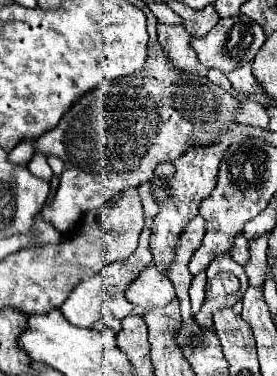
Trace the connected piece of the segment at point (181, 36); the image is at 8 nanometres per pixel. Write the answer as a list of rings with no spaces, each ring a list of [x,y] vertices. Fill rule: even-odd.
[[[160,23],[158,25],[158,41],[164,47],[164,51],[174,67],[190,71],[190,73],[198,73],[198,75],[208,73],[208,69],[204,69],[204,65],[200,65],[196,53],[190,47],[192,35],[188,35],[182,25]]]

